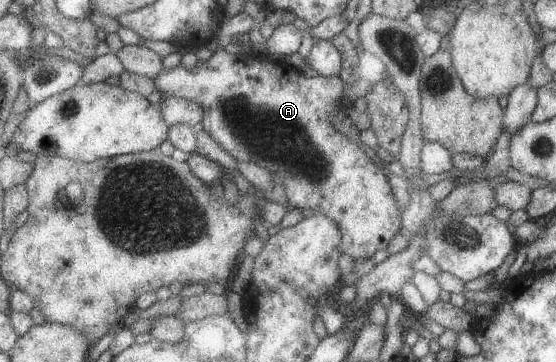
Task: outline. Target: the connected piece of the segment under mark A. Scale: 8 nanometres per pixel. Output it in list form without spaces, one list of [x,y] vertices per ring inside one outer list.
[[[222,45],[206,61],[198,61],[197,66],[193,70],[188,70],[184,66],[179,65],[174,69],[163,69],[162,75],[156,79],[157,86],[160,92],[170,97],[179,97],[190,101],[196,101],[204,110],[202,128],[208,132],[235,160],[251,161],[266,168],[273,176],[276,176],[279,185],[285,187],[287,200],[298,209],[312,208],[316,213],[323,213],[332,218],[341,231],[341,246],[339,247],[343,254],[351,256],[353,259],[370,259],[377,251],[387,250],[390,242],[397,236],[401,228],[401,211],[393,194],[392,186],[389,184],[389,179],[385,172],[376,166],[365,152],[361,150],[356,143],[346,139],[342,134],[339,134],[330,125],[331,112],[336,109],[344,109],[346,104],[341,104],[340,99],[343,98],[343,90],[345,82],[340,76],[324,77],[321,75],[314,78],[306,78],[294,66],[291,66],[285,58],[274,60],[268,52],[258,54],[248,52],[245,54],[229,54],[222,49]]]

